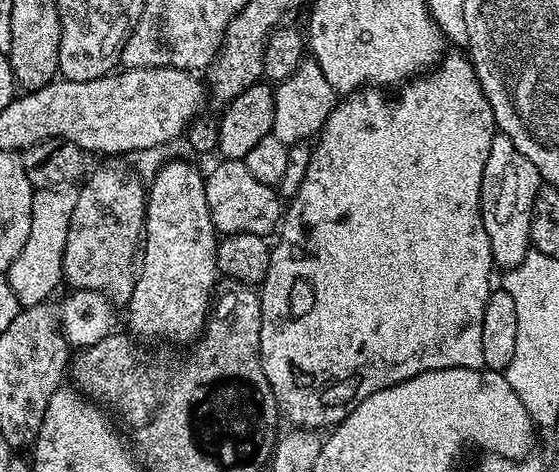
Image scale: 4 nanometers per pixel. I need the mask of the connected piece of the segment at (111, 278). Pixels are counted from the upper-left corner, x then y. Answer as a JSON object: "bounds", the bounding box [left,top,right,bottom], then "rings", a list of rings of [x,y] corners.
{"bounds":[62,162,147,294],"rings":[[[106,162],[91,171],[78,188],[76,206],[64,245],[62,275],[71,289],[128,294],[134,289],[136,261],[146,227],[147,185],[129,163]]]}

